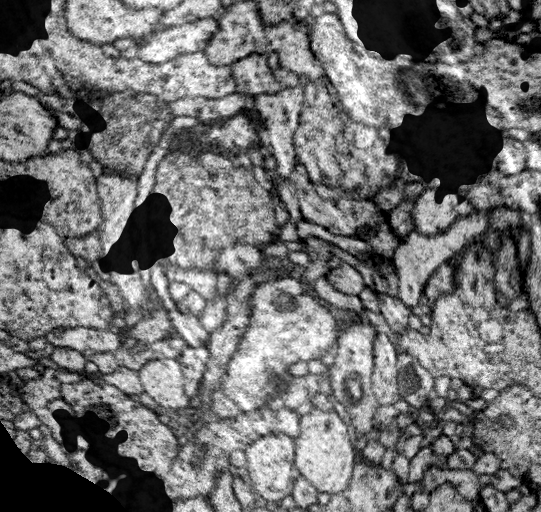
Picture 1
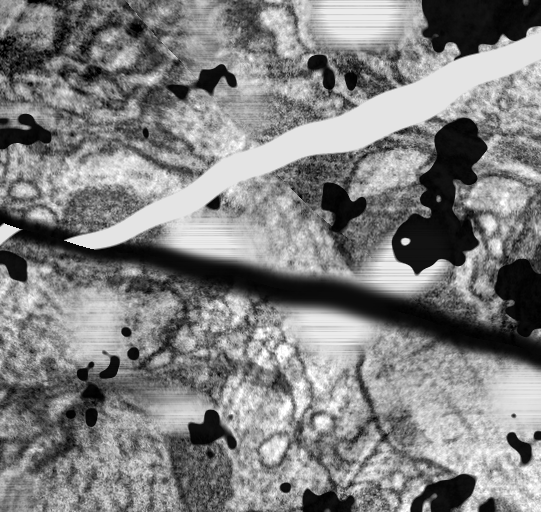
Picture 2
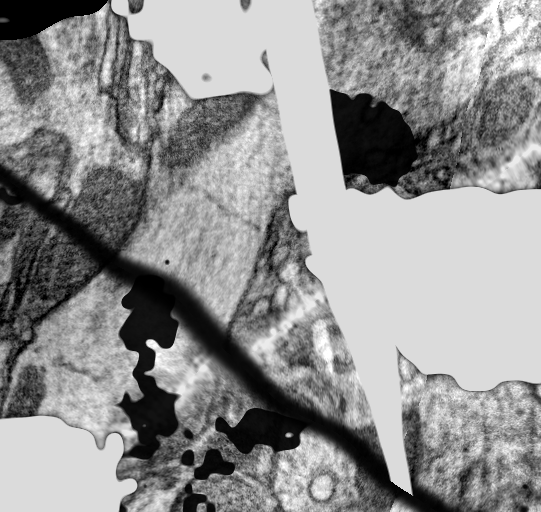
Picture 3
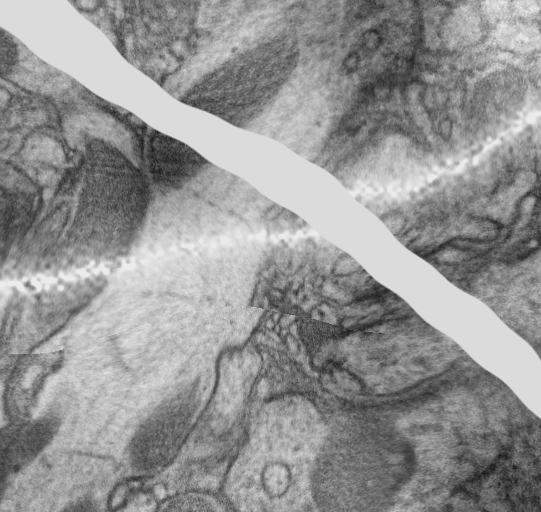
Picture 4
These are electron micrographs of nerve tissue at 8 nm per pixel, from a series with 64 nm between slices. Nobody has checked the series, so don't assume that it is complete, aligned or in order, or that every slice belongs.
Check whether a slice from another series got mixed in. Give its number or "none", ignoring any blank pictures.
1

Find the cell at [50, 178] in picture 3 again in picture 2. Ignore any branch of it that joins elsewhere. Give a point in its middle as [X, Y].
[502, 195]

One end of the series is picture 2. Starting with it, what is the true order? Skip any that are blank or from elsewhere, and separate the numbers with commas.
2, 4, 3

